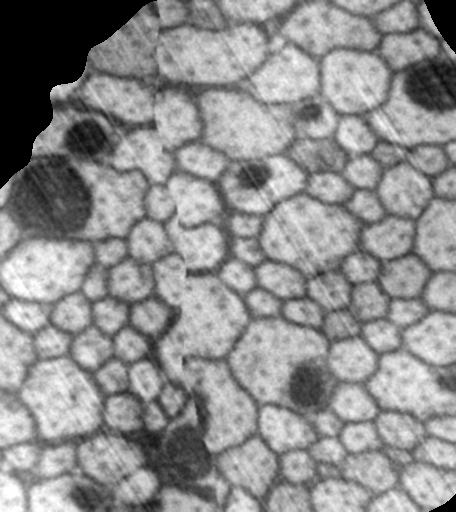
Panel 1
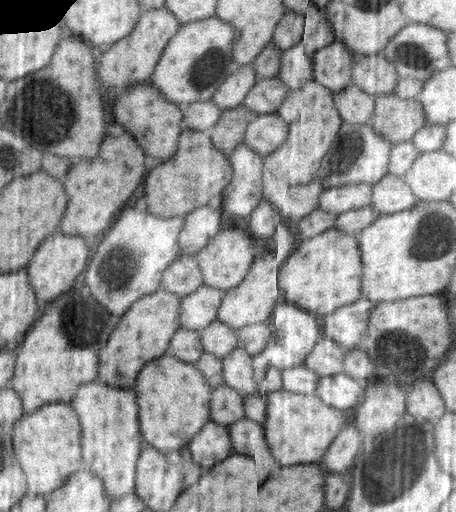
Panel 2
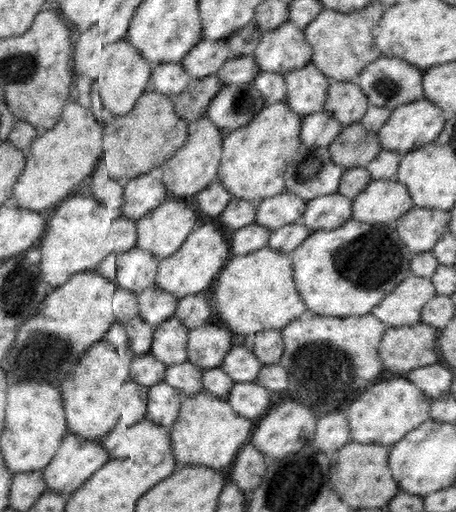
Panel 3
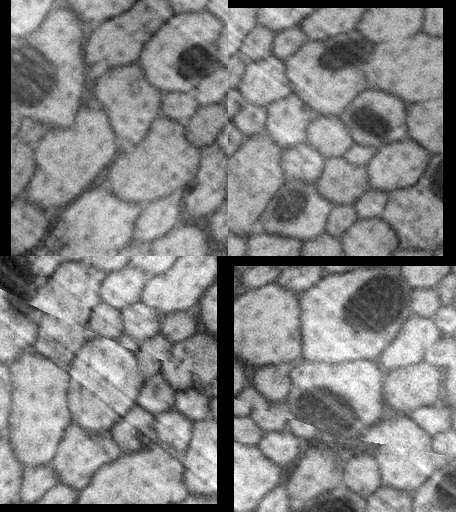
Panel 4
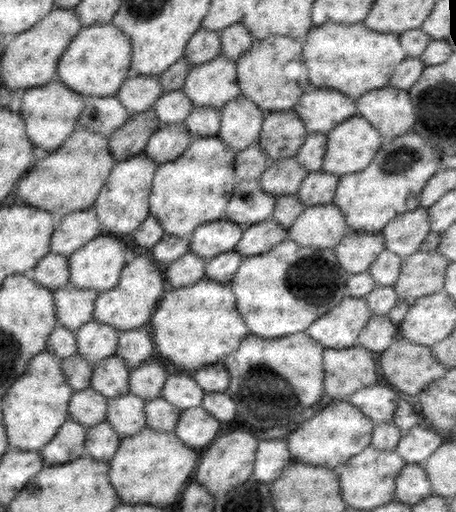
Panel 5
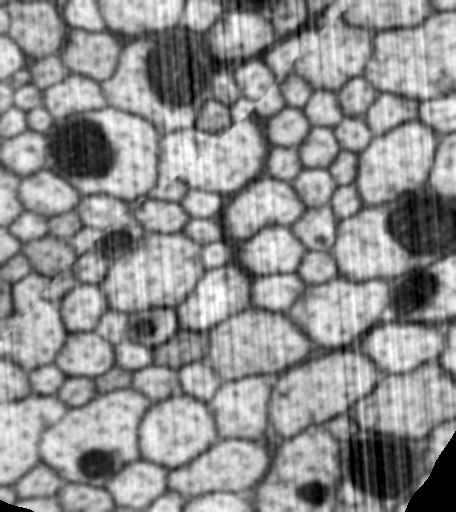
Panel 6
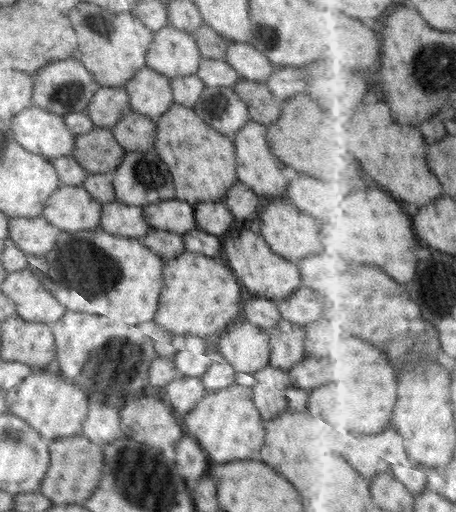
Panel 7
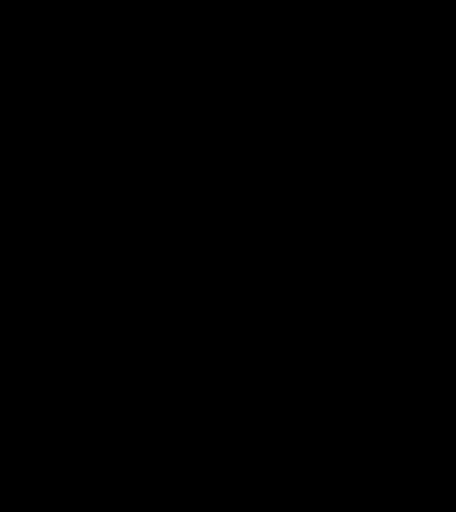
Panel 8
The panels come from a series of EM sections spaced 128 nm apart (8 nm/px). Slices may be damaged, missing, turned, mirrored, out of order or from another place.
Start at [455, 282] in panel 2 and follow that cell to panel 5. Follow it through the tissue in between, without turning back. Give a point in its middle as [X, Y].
[339, 328]

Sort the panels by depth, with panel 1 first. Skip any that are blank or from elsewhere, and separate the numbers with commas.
1, 5, 6, 3, 7, 4, 2

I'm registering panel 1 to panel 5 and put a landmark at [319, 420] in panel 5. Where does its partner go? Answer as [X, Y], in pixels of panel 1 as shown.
[209, 511]

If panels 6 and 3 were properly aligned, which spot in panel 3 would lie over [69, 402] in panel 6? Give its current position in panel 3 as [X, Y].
[264, 7]

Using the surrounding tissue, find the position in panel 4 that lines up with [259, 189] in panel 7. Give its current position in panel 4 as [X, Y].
[195, 219]

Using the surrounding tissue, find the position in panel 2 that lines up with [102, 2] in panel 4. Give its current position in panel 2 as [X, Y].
[97, 34]

